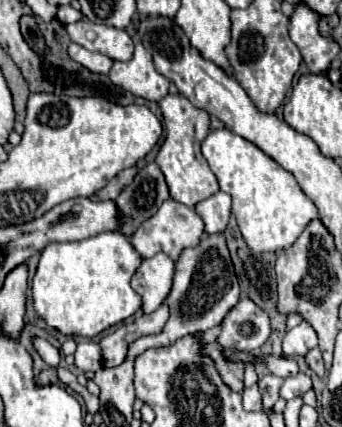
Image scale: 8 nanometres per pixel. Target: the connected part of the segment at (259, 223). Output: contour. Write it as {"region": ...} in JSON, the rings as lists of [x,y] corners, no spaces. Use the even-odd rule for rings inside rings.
{"region":[[[210,131],[202,143],[202,155],[214,171],[220,189],[232,197],[232,215],[238,221],[246,245],[254,253],[290,247],[302,229],[318,215],[316,205],[304,195],[294,175],[234,131]]]}

